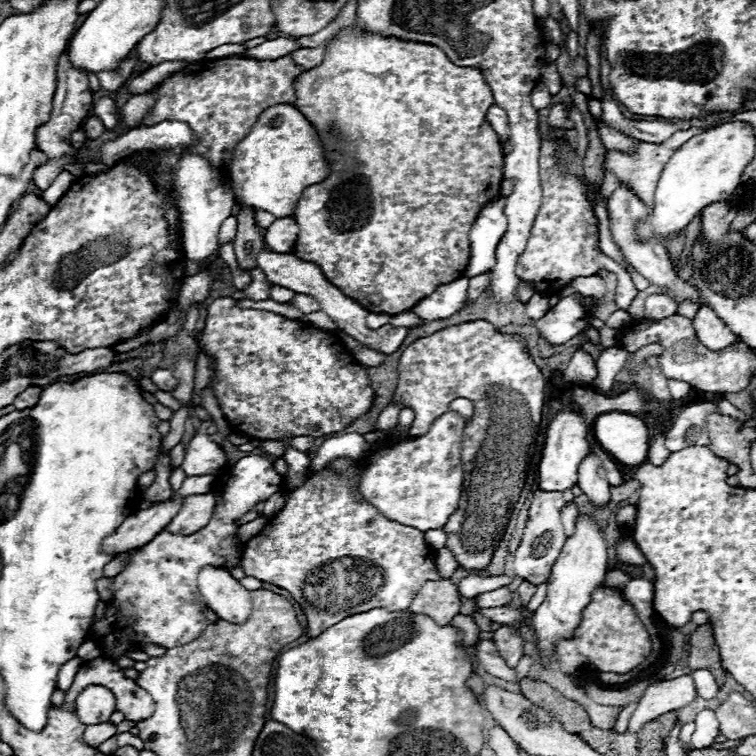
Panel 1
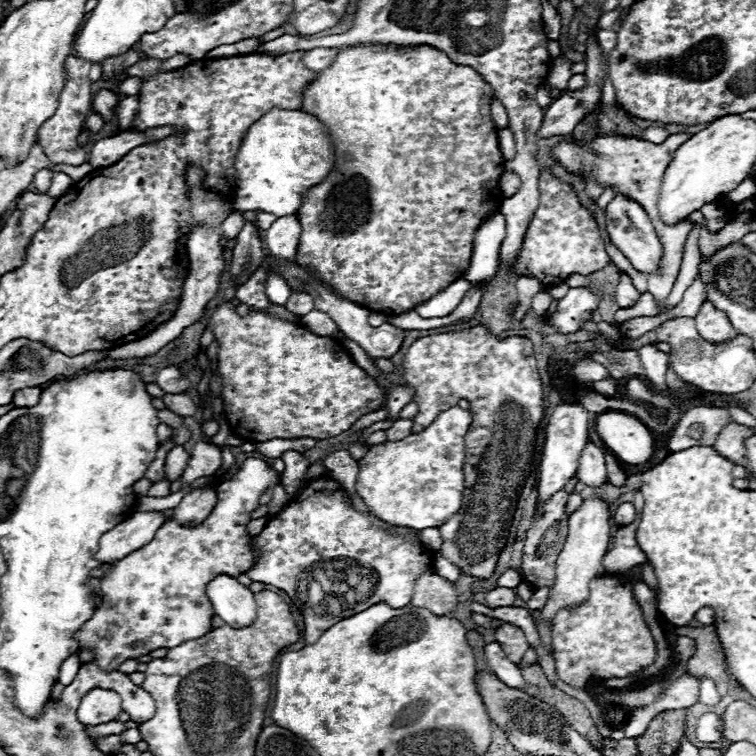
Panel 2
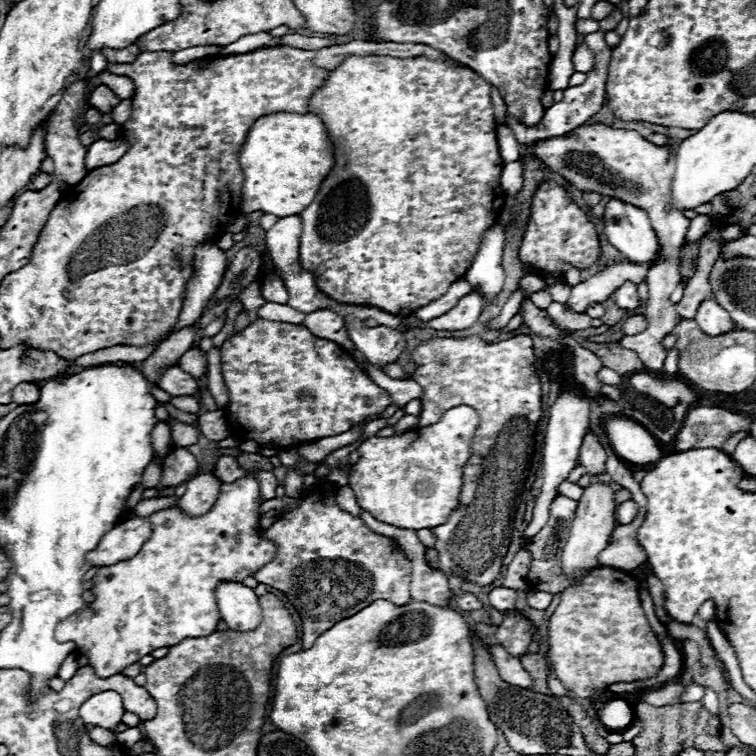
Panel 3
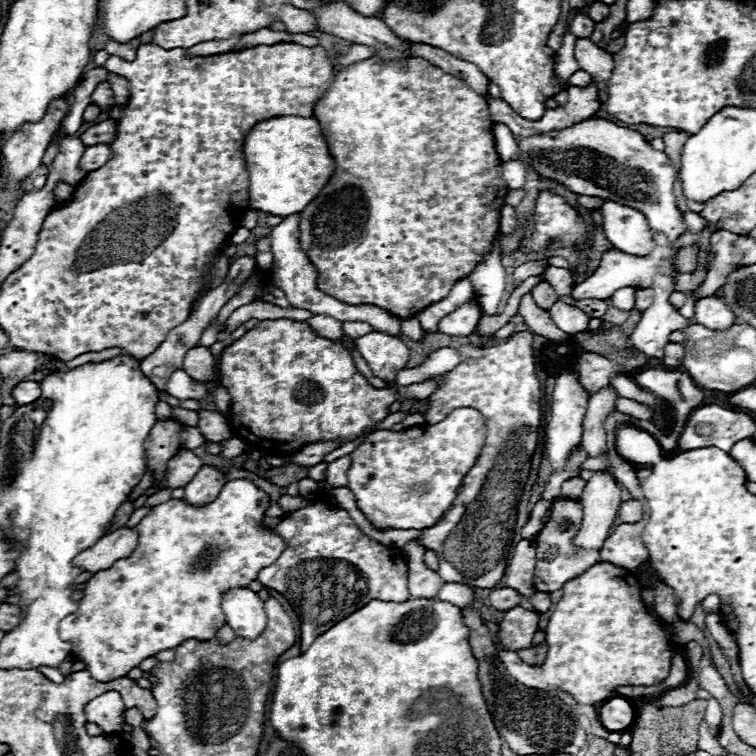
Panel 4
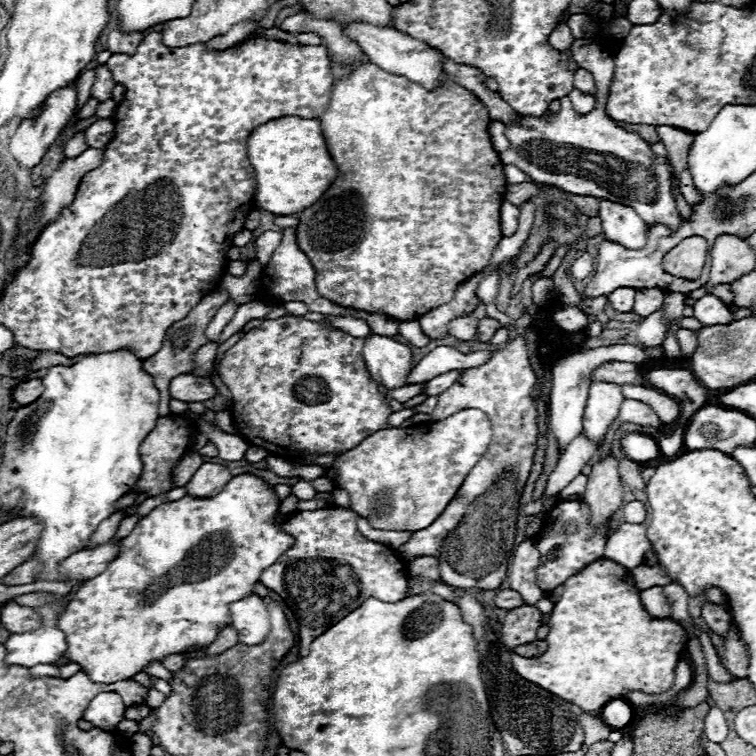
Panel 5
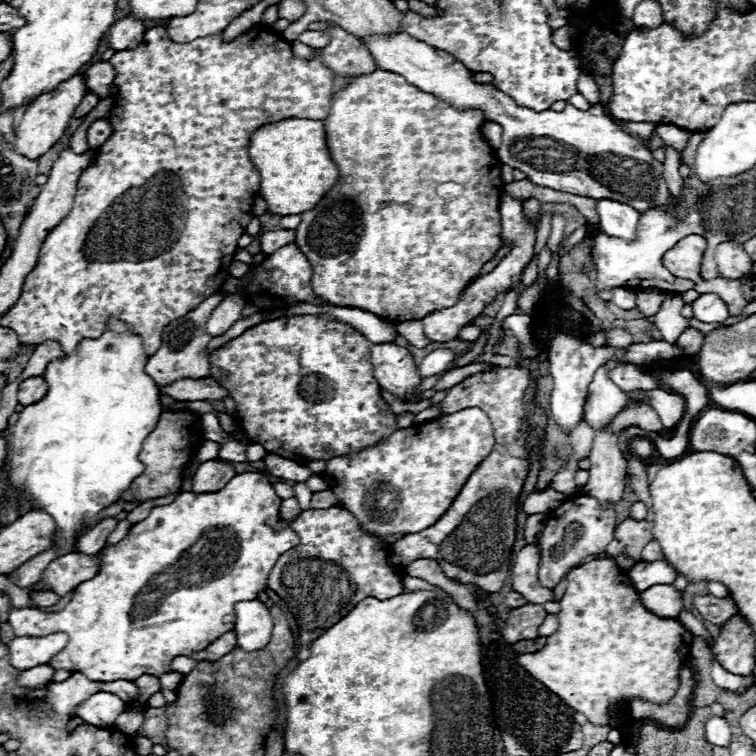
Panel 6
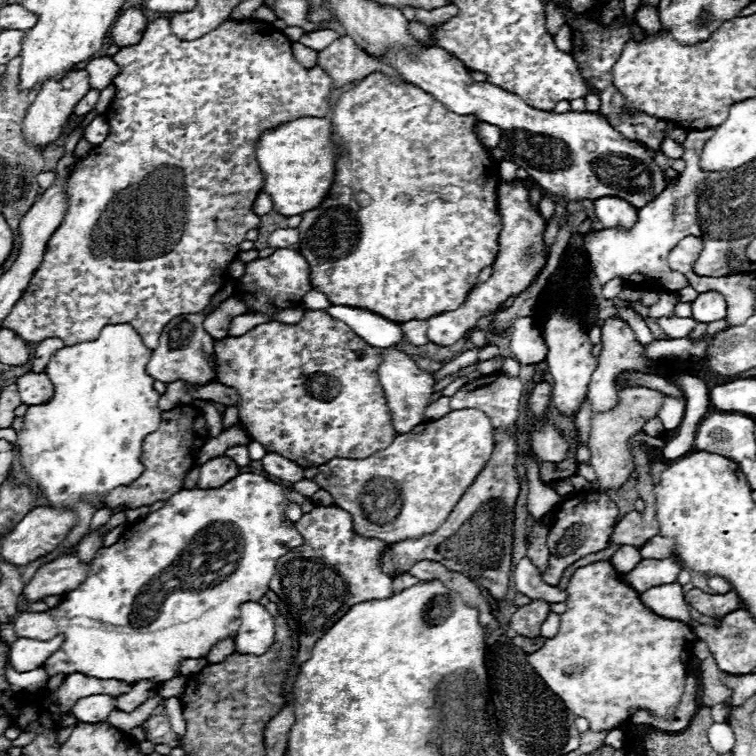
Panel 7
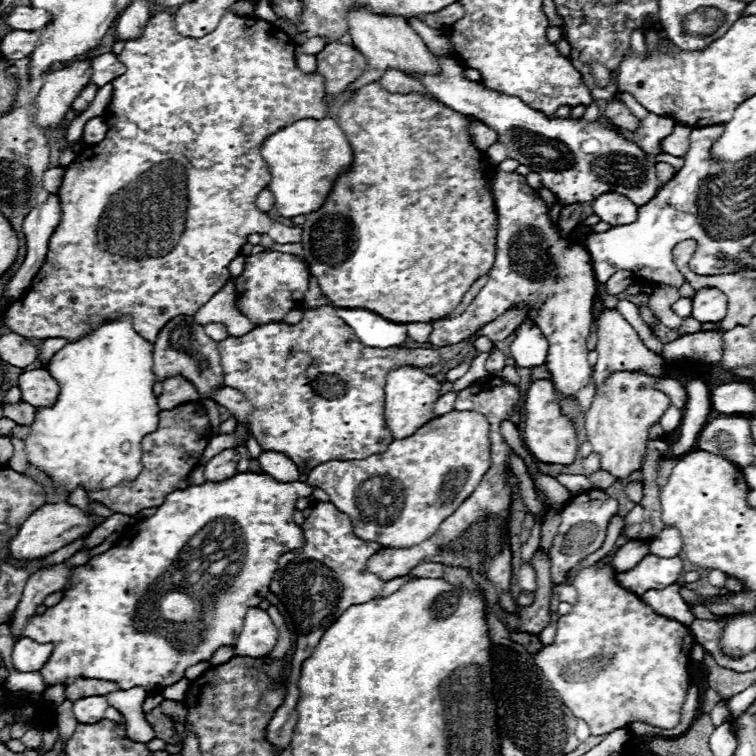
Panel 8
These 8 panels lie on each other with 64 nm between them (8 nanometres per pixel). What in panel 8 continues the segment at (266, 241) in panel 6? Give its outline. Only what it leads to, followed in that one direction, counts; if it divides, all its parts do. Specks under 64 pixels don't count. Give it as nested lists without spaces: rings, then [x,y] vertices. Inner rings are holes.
[[[160,12],[152,16],[146,22],[144,34],[134,40],[126,42],[124,50],[118,54],[118,60],[124,62],[126,72],[118,78],[114,78],[114,94],[104,110],[102,118],[108,124],[106,138],[100,144],[92,144],[86,150],[82,150],[76,160],[66,166],[62,186],[58,190],[60,202],[62,202],[62,220],[48,242],[48,254],[34,276],[28,292],[22,300],[14,302],[8,312],[4,326],[28,340],[44,340],[44,338],[64,338],[68,342],[76,342],[88,334],[92,334],[102,322],[118,320],[118,318],[132,318],[134,330],[148,340],[150,344],[156,342],[158,332],[178,314],[194,316],[218,290],[226,286],[230,280],[228,264],[238,256],[240,248],[246,244],[248,234],[268,234],[276,244],[294,244],[300,242],[300,228],[288,228],[282,224],[272,222],[264,212],[256,208],[256,196],[260,190],[264,190],[270,182],[270,172],[266,168],[266,162],[260,156],[260,146],[266,136],[274,134],[276,130],[294,124],[302,118],[326,118],[328,116],[328,104],[324,102],[326,96],[326,80],[320,72],[304,74],[294,60],[294,42],[288,38],[284,30],[278,26],[264,22],[260,18],[240,18],[232,12],[226,12],[222,16],[222,22],[212,34],[206,34],[202,38],[184,38],[174,28],[174,14]]]

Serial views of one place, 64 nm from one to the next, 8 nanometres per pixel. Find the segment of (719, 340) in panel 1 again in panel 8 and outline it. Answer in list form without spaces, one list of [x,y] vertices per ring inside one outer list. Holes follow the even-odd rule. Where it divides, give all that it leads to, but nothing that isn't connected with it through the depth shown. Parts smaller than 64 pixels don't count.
[[[698,290],[692,298],[692,318],[716,324],[726,316],[726,304],[726,296],[720,290]]]

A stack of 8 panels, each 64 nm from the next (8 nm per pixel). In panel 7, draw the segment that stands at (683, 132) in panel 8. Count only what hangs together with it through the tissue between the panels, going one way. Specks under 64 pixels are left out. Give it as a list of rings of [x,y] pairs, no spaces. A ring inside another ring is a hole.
[[[664,140],[660,150],[670,158],[670,160],[678,160],[684,154],[684,148],[680,144],[676,144],[674,140]]]

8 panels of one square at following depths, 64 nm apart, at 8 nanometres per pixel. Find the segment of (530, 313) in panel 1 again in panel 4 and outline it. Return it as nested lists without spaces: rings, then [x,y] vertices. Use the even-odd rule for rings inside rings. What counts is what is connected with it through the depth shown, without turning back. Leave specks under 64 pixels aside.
[[[540,282],[538,286],[534,286],[530,294],[532,294],[534,302],[536,302],[540,308],[544,308],[544,310],[550,310],[550,306],[558,300],[554,288],[552,288],[548,282]]]

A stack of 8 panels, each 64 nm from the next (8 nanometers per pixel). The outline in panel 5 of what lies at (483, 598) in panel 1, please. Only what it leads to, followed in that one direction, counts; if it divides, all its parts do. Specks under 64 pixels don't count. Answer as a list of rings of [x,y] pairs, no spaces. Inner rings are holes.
[[[500,590],[494,596],[494,602],[496,602],[498,608],[504,608],[504,610],[512,610],[512,608],[518,608],[518,606],[524,604],[522,596],[516,590]]]

